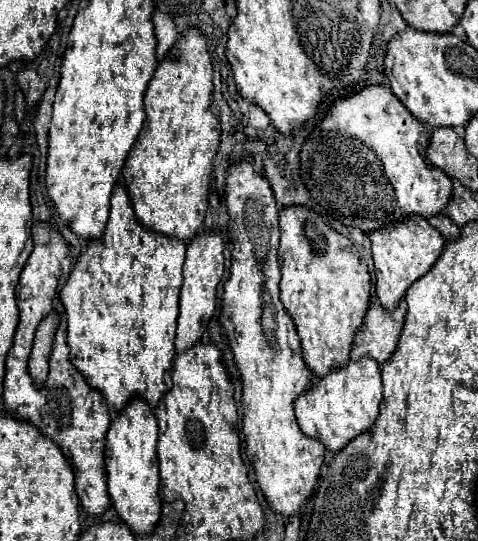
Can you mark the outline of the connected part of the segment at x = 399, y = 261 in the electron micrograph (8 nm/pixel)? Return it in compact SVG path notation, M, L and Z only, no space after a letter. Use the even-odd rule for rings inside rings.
M408 216L400 224L376 230L370 234L370 240L372 240L372 258L376 268L376 294L380 304L388 312L392 312L404 298L406 290L432 268L432 264L440 258L446 246L442 234L436 228L432 228L428 220L422 216Z

